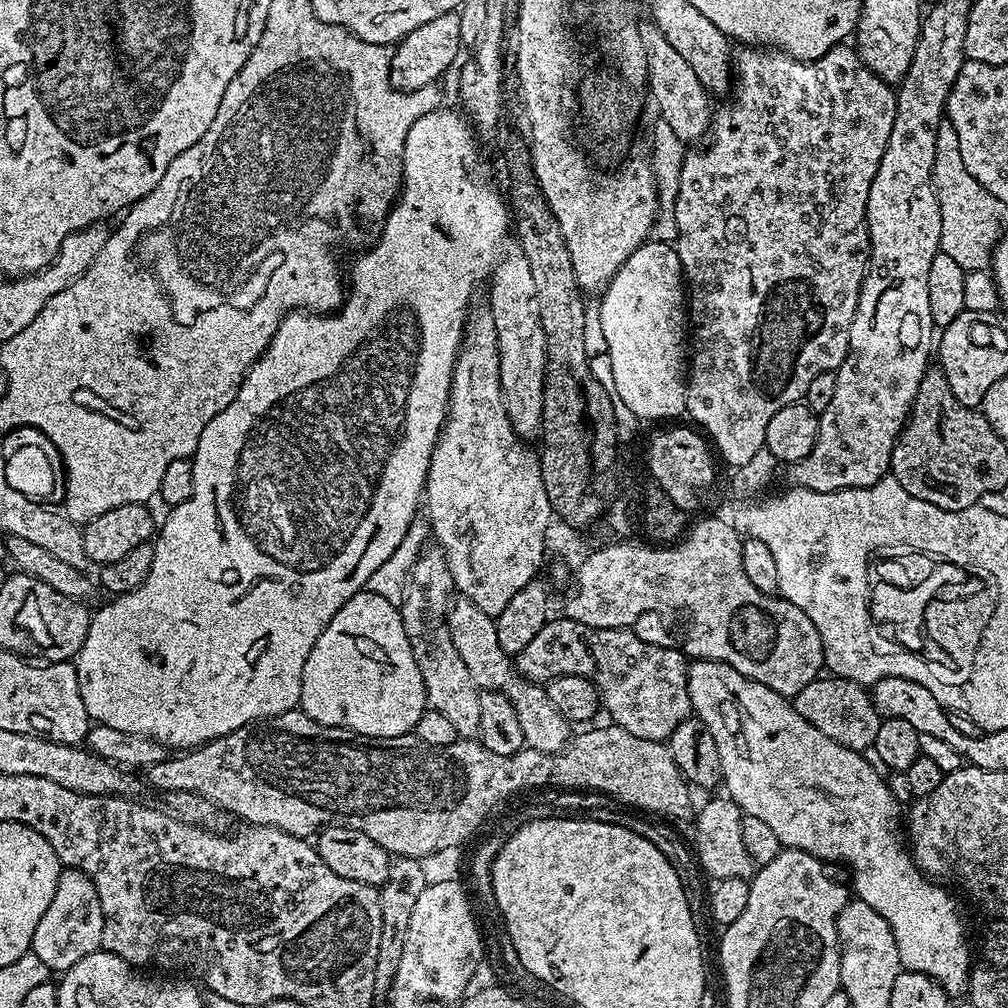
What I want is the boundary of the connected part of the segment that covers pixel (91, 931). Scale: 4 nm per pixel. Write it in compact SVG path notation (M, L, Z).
M64 868L58 878L58 886L54 890L54 898L50 898L50 906L46 906L46 914L42 914L42 922L38 922L38 930L34 930L31 952L56 974L63 974L82 958L101 951L102 942L102 902L98 898L98 890L94 882L78 868Z

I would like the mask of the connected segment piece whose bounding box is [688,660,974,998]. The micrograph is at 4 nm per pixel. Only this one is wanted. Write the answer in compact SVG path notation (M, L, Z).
M692 660L688 665L688 689L695 719L710 730L714 746L718 746L724 775L722 788L728 799L740 807L745 816L767 822L781 846L809 852L825 862L837 860L845 864L852 871L850 888L855 899L866 902L866 906L878 910L878 914L890 922L890 930L894 930L898 942L901 969L934 978L934 982L948 991L949 997L965 995L974 956L968 953L968 940L964 937L956 900L943 883L925 876L912 859L902 831L902 808L900 812L891 786L880 777L881 769L871 759L868 761L867 755L834 742L834 738L826 738L822 730L814 730L814 726L798 714L789 697L770 690L770 686L762 682L746 678L746 674L738 674L738 670L726 662Z

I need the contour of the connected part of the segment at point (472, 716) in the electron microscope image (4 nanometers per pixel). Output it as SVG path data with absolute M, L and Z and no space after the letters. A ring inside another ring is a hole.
M439 546L425 547L408 580L404 600L398 605L402 626L406 630L406 638L410 638L410 650L414 650L414 662L418 662L422 682L426 686L428 708L438 710L438 714L454 722L457 737L472 738L480 730L478 717L482 689L474 682L474 678L470 678L466 662L462 662L462 657L454 647L449 616L453 600L454 587L443 550Z

